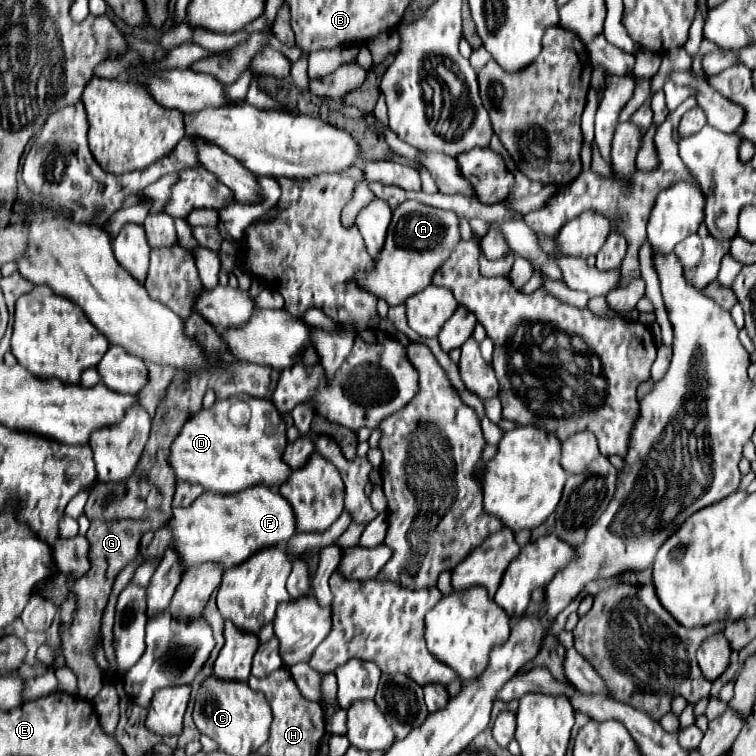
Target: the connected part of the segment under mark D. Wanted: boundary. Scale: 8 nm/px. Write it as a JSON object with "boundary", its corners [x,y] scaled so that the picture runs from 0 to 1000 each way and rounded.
{"boundary":[[[313,522],[284,530],[279,541],[266,541],[258,546],[239,567],[234,581],[226,589],[226,615],[231,620],[234,636],[250,636],[266,642],[271,649],[290,649],[295,655],[316,652],[327,644],[351,642],[358,647],[369,647],[382,631],[385,618],[374,610],[374,597],[380,591],[377,560],[369,544],[358,536],[356,528],[343,528],[332,522]]]}

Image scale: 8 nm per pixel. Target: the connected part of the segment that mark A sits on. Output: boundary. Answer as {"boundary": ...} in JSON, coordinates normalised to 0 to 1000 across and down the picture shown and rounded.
{"boundary":[[[536,266],[520,279],[520,292],[512,306],[509,327],[499,343],[499,356],[483,364],[475,361],[472,374],[488,388],[509,396],[515,403],[528,403],[570,374],[575,358],[591,345],[591,337],[597,337],[607,319],[607,284],[602,279],[575,276],[554,266]]]}

